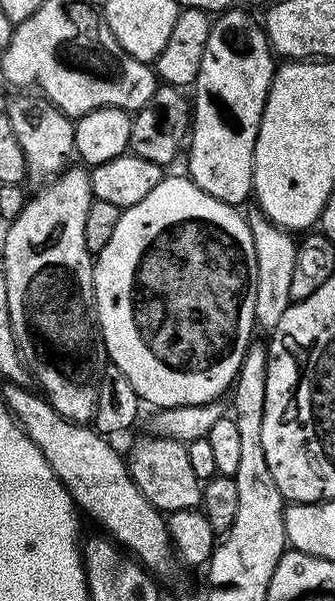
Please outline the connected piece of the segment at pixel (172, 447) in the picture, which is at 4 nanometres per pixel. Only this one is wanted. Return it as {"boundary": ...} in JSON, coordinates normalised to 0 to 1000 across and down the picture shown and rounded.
{"boundary":[[[448,724],[421,727],[379,754],[379,772],[397,800],[439,830],[439,837],[501,857],[549,847],[582,847],[600,837],[603,802],[591,800],[582,782],[558,759],[558,739],[507,727]]]}

